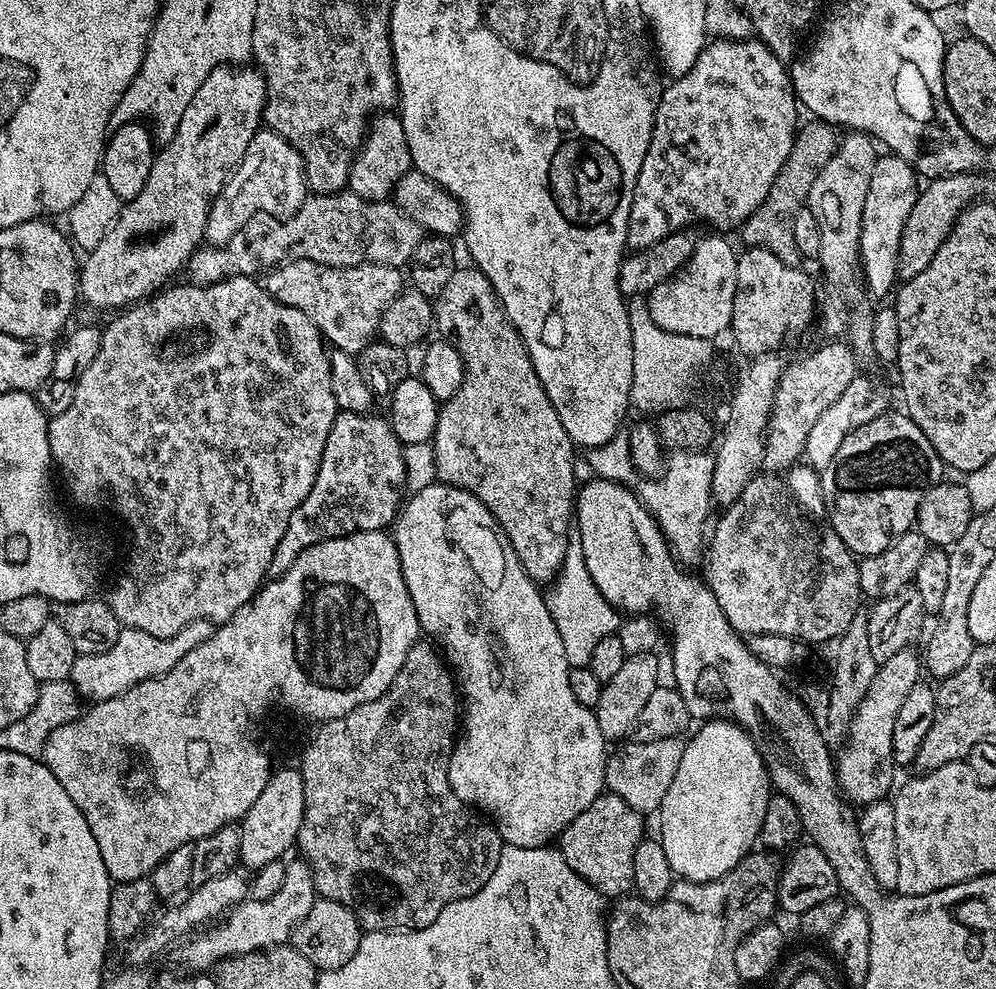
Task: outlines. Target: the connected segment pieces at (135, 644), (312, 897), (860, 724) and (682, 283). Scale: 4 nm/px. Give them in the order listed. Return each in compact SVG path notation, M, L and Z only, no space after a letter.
M210 620L190 622L190 626L182 626L182 630L170 638L154 638L154 634L146 634L146 630L121 627L118 642L114 642L110 650L89 656L77 655L70 679L85 701L114 698L138 682L153 680L155 676L166 674L166 670L174 670L174 666L178 666L178 662L182 662L182 658L186 658L194 646L202 646L202 642L206 642L213 631L214 625Z
M289 859L286 863L286 882L282 882L278 894L272 895L269 900L246 898L237 908L231 908L219 922L189 935L183 941L184 949L180 952L185 966L188 967L185 969L212 970L231 956L250 954L263 948L273 948L275 944L289 943L298 922L306 918L310 906L314 906L318 898L307 860L295 859Z
M903 648L894 654L894 658L886 658L879 665L874 682L870 684L866 698L862 698L852 725L848 727L848 738L842 745L844 753L841 756L839 753L836 764L840 790L853 805L873 804L875 800L885 799L888 791L893 791L892 779L898 771L898 765L892 758L894 722L898 719L898 710L902 710L902 702L906 702L910 690L914 690L921 680L922 656L912 648Z
M724 234L701 235L694 246L694 254L675 274L666 282L654 286L654 290L648 293L646 303L649 308L650 318L662 328L674 334L686 334L694 338L715 341L729 331L732 327L732 315L734 314L734 294L738 282L738 255L737 249L732 249L732 244Z

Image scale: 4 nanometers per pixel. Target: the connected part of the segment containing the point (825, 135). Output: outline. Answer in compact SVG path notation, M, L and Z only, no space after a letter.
M808 122L799 129L796 134L796 141L792 143L790 154L778 170L778 178L770 186L770 194L758 206L758 210L739 229L738 235L745 241L749 248L768 248L786 266L797 266L801 263L802 257L798 246L794 243L794 214L798 214L800 208L808 203L810 186L814 186L814 178L822 174L822 166L834 158L838 143L837 129L833 125L823 122Z

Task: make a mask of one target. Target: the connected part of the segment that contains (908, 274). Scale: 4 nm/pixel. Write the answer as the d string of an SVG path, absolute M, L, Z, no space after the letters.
M979 175L937 176L929 179L928 184L919 189L914 210L910 210L910 218L906 218L906 226L902 230L900 243L900 271L904 280L914 278L914 274L922 274L930 262L934 262L934 254L938 254L938 246L946 242L954 222L961 212L977 199L976 191L980 188Z

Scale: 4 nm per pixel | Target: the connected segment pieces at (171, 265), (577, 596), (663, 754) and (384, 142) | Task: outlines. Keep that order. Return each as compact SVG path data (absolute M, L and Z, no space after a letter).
M252 66L215 68L206 82L198 86L194 98L190 98L190 106L186 106L186 114L182 114L182 122L178 122L174 138L153 155L146 186L121 207L105 237L83 257L78 268L81 301L85 300L92 308L127 309L163 289L171 281L168 279L187 265L197 248L205 243L206 218L210 218L213 202L233 170L242 162L254 134L261 131L265 98L264 76Z
M578 542L569 543L566 558L547 589L546 599L554 626L558 626L562 647L566 649L569 668L586 668L598 642L620 631L621 613L598 594L598 586L594 586L594 578L590 578L590 570L586 570L586 558L582 558L582 546Z
M679 736L674 738L658 738L658 742L624 742L615 753L609 755L604 767L604 786L614 793L626 806L630 806L641 814L659 813L660 803L670 790L670 782L674 782L674 774L678 774L678 765L682 763L685 741Z
M392 110L373 115L368 121L360 149L352 159L347 191L358 194L358 198L363 200L384 202L395 193L398 181L411 171L410 146L406 146L406 130L402 130L399 115Z

